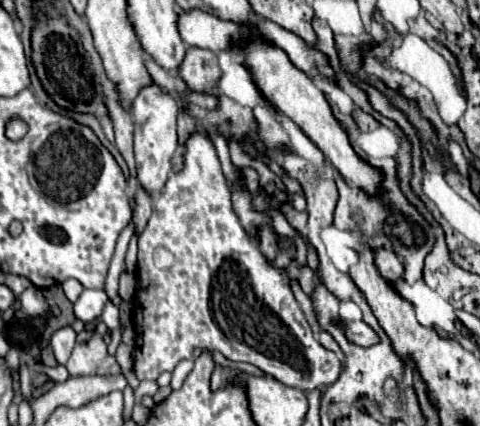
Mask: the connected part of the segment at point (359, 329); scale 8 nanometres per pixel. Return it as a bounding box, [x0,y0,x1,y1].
[337,319,379,347]

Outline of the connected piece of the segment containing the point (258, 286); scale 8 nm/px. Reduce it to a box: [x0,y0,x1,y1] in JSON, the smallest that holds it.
[135,135,341,391]

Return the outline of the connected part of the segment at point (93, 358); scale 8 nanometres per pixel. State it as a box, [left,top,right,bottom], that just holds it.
[67,331,119,375]

